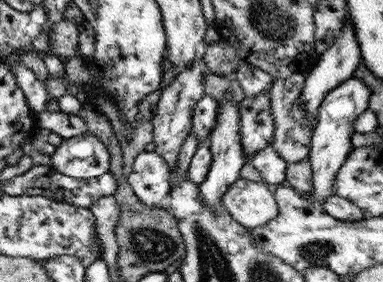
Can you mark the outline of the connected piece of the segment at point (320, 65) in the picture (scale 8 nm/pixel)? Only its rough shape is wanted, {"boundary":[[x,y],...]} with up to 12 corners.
{"boundary":[[347,17],[315,60],[299,97],[309,119],[324,97],[362,63]]}

